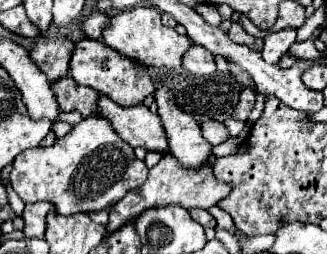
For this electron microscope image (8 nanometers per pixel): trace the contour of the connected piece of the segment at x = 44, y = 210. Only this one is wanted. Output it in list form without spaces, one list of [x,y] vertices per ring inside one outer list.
[[[39,201],[39,203],[31,203],[25,205],[23,211],[23,221],[25,221],[25,237],[43,237],[45,229],[47,229],[47,213],[53,209],[53,203],[49,201]]]

